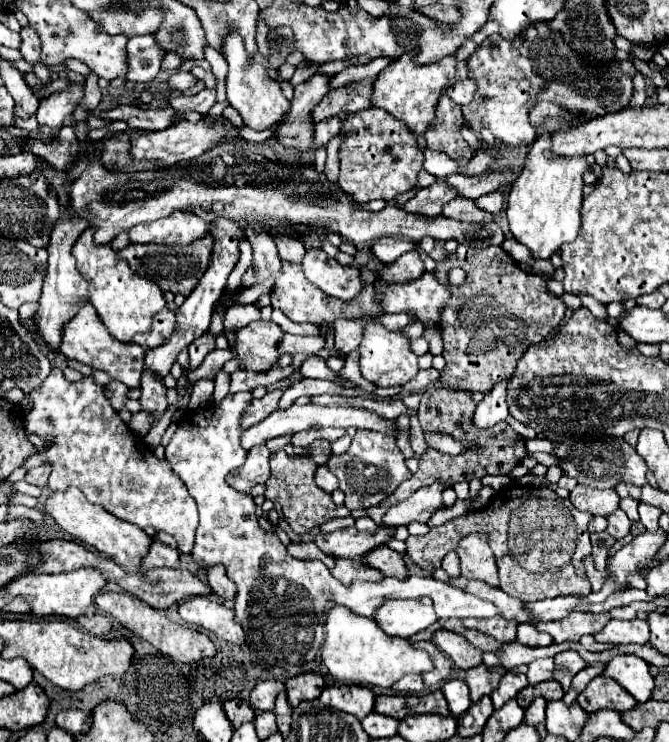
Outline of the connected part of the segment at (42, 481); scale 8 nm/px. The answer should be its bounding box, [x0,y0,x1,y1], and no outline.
[25,465,51,487]

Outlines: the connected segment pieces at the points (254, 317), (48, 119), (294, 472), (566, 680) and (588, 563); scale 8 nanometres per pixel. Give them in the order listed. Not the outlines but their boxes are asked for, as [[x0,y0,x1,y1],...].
[[223,305,259,349],[37,79,83,131],[263,451,349,535],[553,651,587,691],[585,557,609,591]]

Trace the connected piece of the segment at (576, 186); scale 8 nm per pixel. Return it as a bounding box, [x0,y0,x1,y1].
[507,131,591,259]

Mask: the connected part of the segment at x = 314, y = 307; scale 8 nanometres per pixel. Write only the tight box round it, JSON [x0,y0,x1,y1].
[271,261,347,327]

